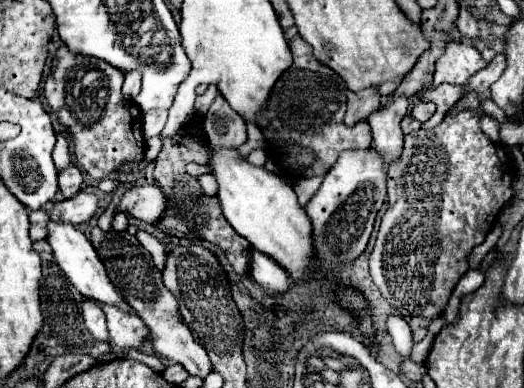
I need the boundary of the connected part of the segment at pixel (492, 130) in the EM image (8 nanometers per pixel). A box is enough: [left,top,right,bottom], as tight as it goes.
[480,114,502,144]

